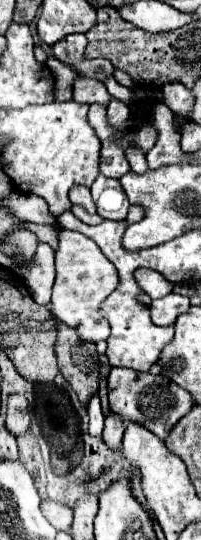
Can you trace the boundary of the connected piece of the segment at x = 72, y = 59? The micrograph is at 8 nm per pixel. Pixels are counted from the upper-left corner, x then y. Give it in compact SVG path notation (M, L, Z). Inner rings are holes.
M69 34L53 46L53 54L59 62L69 64L77 74L81 72L83 76L91 76L91 78L97 78L101 82L105 78L113 76L115 68L107 59L86 60L83 58L85 44L87 44L85 34ZM97 72L99 72L99 76L97 76Z

